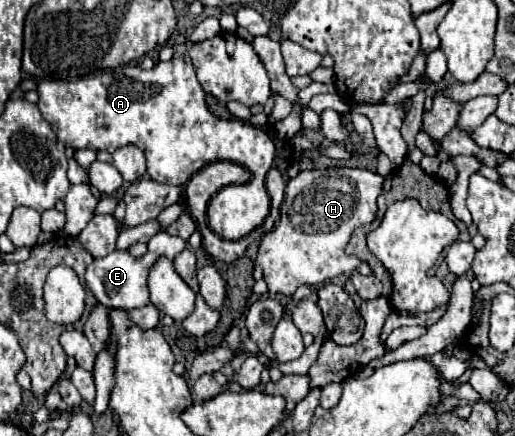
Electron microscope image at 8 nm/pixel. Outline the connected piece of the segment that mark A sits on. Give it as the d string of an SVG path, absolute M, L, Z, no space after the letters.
M172 57L170 61L156 63L150 71L144 71L138 65L124 65L118 69L104 71L98 77L84 77L72 81L45 79L38 85L36 93L40 95L40 113L66 147L94 151L106 149L114 153L116 149L132 143L146 153L146 172L154 181L160 183L184 185L186 179L190 179L208 163L224 159L240 163L252 175L264 177L274 161L274 143L262 127L254 127L248 121L220 121L208 111L204 91L196 79L196 73L192 65L186 63L182 57Z

